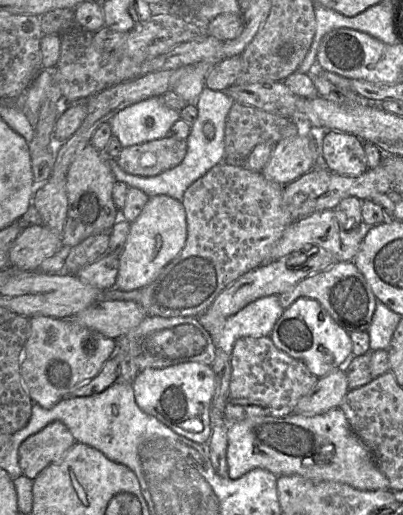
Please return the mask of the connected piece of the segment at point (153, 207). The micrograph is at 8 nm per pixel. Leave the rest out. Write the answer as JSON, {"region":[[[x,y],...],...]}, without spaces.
{"region":[[[167,195],[149,197],[139,217],[131,223],[124,249],[119,256],[115,287],[131,291],[149,285],[179,255],[186,239],[186,212],[182,202]]]}

